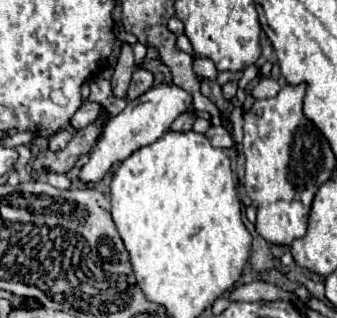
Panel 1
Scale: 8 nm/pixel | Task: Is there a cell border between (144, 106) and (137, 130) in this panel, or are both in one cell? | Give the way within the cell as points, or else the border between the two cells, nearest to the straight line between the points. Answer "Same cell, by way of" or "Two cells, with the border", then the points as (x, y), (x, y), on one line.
Same cell, by way of (141, 119)

